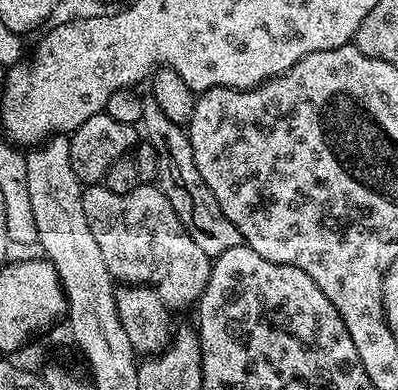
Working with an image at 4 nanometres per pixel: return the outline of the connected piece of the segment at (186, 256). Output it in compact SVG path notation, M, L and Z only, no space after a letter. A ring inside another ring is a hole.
M92 184L84 191L82 208L86 208L86 224L90 224L90 232L94 232L94 241L102 251L102 260L106 260L106 268L117 283L148 286L176 312L199 303L210 280L212 259L202 252L202 248L198 248L198 244L194 244L194 240L190 240L190 232L186 232L182 220L178 220L178 212L174 212L170 200L166 200L159 185L141 184L130 192L119 194L110 192L110 188L102 184Z

